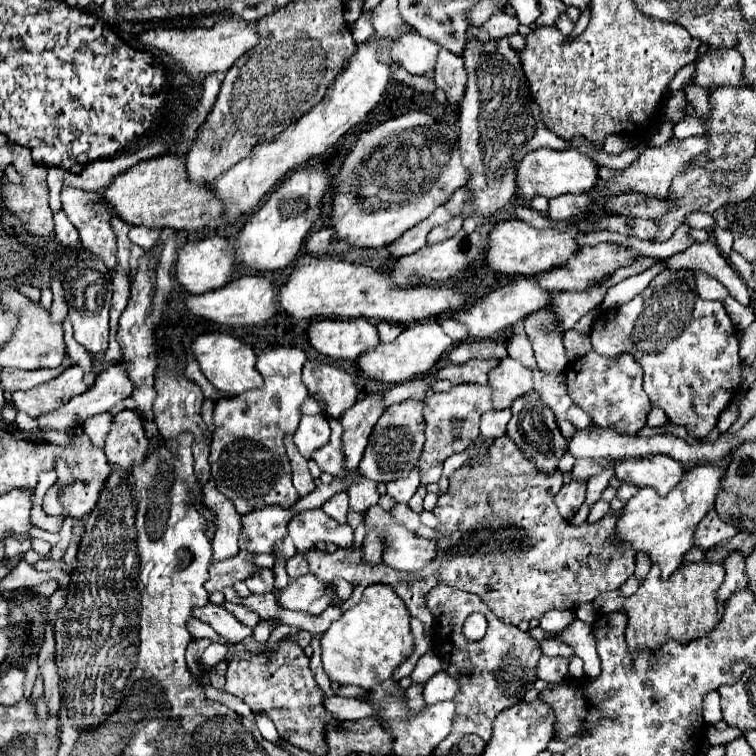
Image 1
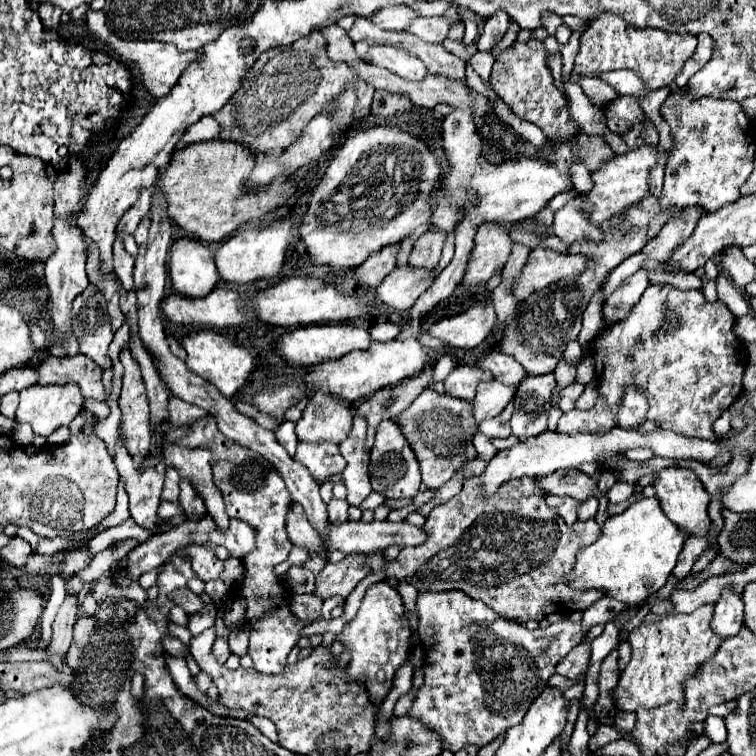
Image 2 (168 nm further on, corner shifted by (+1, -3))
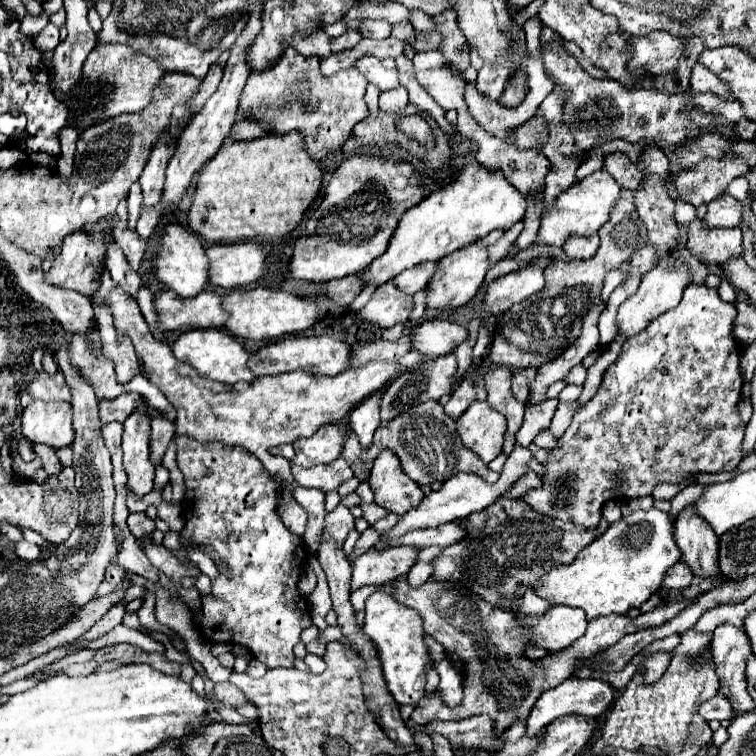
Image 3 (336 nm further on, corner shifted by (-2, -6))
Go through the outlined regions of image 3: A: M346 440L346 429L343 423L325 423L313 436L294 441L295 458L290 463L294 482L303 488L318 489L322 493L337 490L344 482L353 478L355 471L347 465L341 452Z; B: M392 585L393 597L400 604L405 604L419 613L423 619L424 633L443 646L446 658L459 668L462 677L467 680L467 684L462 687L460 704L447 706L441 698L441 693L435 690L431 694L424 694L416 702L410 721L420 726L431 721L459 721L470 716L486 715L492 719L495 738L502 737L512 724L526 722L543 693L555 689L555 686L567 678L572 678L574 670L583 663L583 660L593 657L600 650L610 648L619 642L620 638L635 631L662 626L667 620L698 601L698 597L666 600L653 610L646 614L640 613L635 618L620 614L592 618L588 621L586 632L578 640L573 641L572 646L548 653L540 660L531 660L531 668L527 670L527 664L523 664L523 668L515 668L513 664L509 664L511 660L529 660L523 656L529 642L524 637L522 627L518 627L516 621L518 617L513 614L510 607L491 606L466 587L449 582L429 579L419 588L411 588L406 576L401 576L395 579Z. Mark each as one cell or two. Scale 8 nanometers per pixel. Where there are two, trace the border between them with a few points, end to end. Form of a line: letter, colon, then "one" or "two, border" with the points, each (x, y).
A: two, border (340, 456), (329, 463), (310, 466), (299, 465), (293, 462)
B: one

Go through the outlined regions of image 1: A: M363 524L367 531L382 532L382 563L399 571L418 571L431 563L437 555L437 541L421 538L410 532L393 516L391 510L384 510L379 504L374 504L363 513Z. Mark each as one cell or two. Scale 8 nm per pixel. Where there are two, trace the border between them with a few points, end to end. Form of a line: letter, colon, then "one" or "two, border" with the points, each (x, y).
A: one

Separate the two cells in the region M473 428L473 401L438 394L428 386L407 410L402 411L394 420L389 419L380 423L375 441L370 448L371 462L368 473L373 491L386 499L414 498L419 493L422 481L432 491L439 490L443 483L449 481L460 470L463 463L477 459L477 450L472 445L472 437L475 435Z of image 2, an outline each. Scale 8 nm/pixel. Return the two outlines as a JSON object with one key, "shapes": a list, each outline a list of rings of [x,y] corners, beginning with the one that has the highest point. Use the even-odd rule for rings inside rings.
{"shapes":[[[[428,386],[407,410],[395,417],[394,422],[400,426],[409,448],[412,448],[419,464],[421,482],[423,481],[432,491],[439,490],[443,483],[449,481],[463,463],[477,459],[477,450],[472,445],[472,437],[475,435],[473,401],[438,394]]],[[[389,419],[380,423],[370,448],[369,477],[373,491],[386,499],[414,498],[419,493],[421,472],[412,448],[409,448],[400,426]]]]}

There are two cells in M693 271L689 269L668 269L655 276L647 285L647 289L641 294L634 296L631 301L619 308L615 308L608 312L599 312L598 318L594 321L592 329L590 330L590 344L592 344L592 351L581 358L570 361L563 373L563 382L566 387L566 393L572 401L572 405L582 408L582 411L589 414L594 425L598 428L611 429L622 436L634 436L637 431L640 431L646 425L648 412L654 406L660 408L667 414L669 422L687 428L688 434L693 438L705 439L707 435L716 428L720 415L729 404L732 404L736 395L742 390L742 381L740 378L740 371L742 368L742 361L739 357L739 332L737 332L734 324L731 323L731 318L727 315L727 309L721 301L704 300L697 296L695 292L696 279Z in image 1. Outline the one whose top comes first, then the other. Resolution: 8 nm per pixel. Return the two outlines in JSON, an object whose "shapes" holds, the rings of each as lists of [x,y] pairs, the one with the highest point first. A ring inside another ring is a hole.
{"shapes":[[[[668,269],[655,276],[647,289],[631,301],[608,312],[599,312],[590,330],[592,351],[604,356],[631,354],[644,372],[644,392],[652,406],[667,414],[669,422],[687,428],[693,438],[705,439],[716,428],[720,415],[742,390],[739,332],[721,301],[704,300],[695,292],[696,279],[689,269]]],[[[591,351],[566,365],[563,382],[572,405],[587,412],[598,428],[634,436],[646,425],[652,404],[644,392],[644,372],[631,354],[604,356]]]]}

